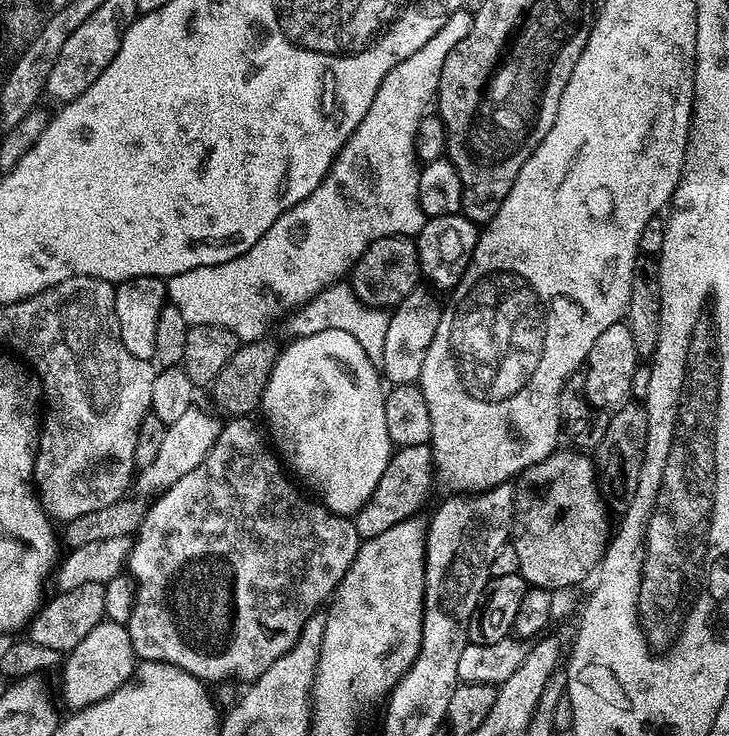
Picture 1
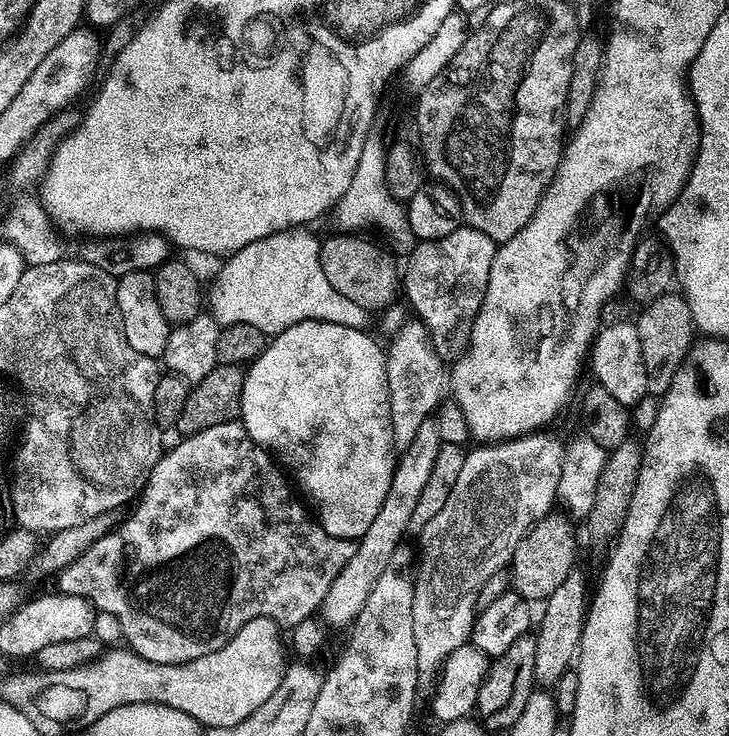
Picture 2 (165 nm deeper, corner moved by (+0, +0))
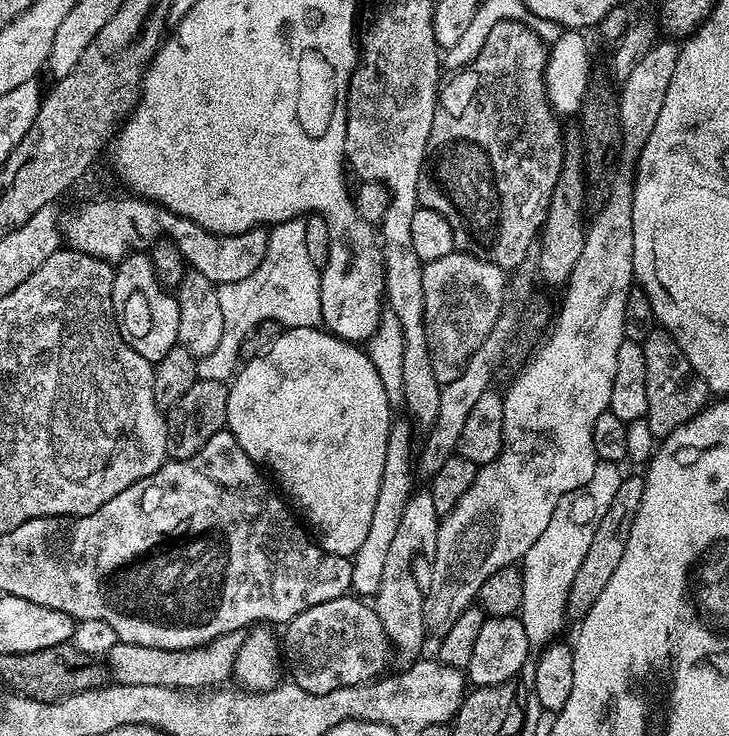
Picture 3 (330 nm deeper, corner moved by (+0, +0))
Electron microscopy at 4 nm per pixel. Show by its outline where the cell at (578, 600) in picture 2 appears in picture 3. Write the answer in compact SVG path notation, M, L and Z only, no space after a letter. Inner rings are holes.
M625 475L621 479L618 494L614 494L614 502L610 502L606 514L602 514L602 522L598 522L598 530L594 530L594 539L590 541L590 550L586 550L586 558L582 558L574 586L570 586L569 617L583 618L590 606L594 606L598 594L606 590L606 582L614 578L614 570L618 570L618 562L622 562L622 554L626 554L626 538L630 538L630 526L634 526L634 514L638 514L643 489L643 475Z

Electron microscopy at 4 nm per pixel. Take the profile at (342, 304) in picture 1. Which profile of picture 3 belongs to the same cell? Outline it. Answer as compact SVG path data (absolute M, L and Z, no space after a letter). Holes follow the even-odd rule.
M304 218L284 220L275 225L268 234L266 258L262 258L262 264L246 278L219 285L224 315L222 342L218 342L210 355L197 359L196 374L199 379L231 381L241 363L240 344L242 348L249 332L263 320L279 320L285 329L311 328L321 323L321 269L317 257L307 246L306 228Z

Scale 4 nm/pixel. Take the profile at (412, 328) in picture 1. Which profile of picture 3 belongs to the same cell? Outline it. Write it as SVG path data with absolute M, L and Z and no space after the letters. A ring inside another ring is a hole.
M394 434L388 440L386 466L383 467L382 484L379 487L378 499L374 506L374 515L370 522L370 531L359 550L352 558L351 589L360 596L374 596L380 588L386 555L396 535L406 502L414 491L412 485L412 468L414 472L414 450L406 436Z

